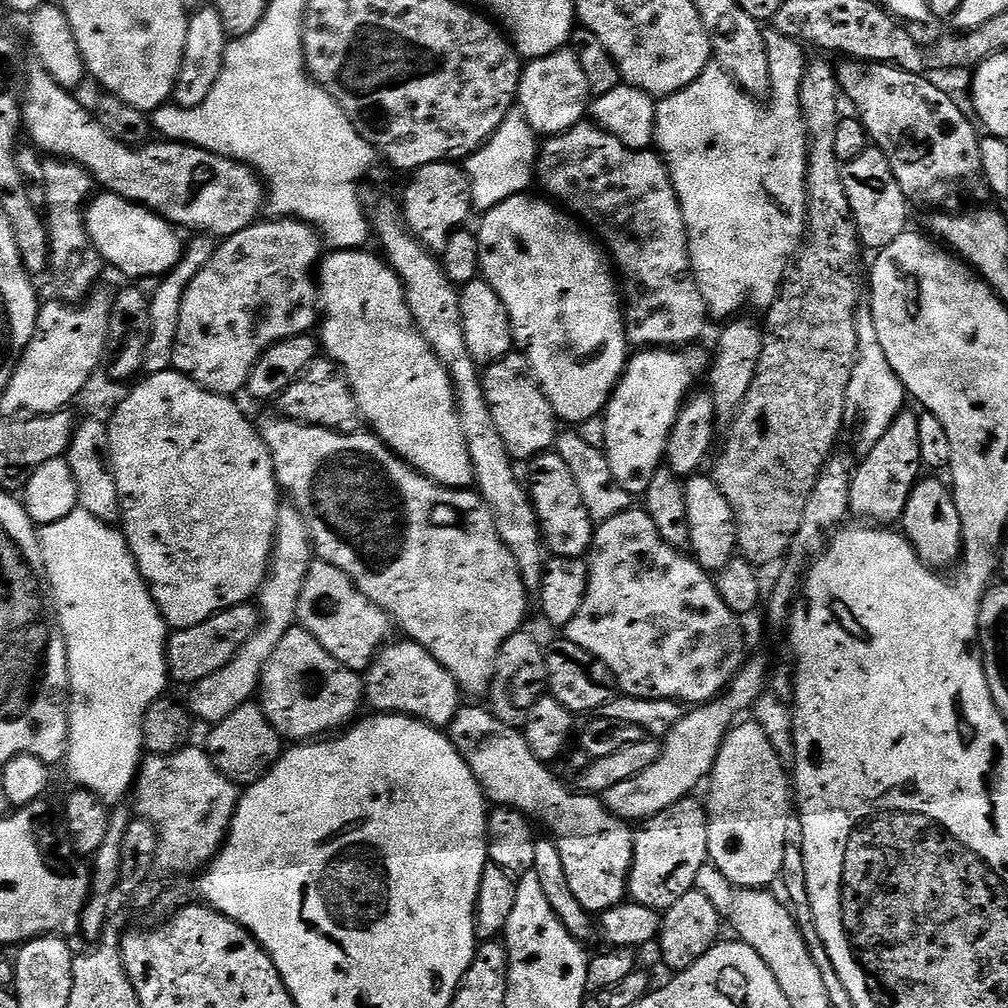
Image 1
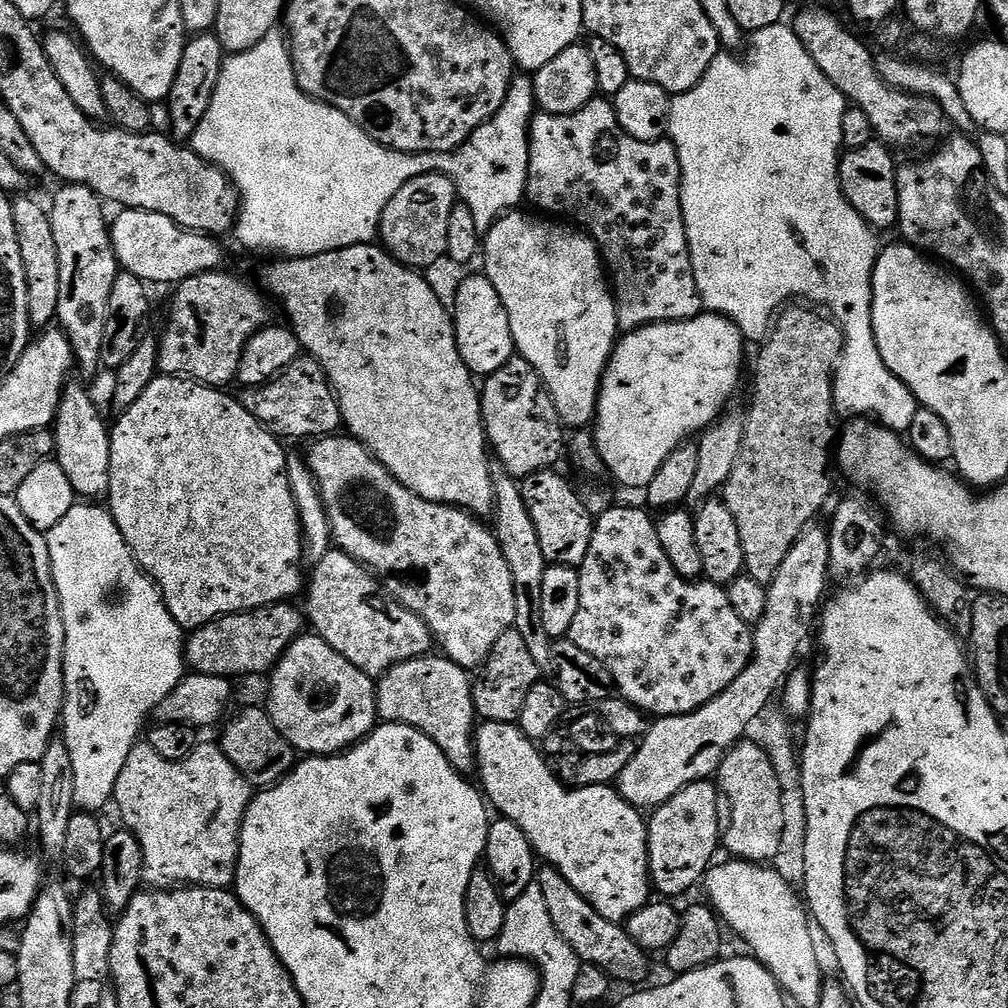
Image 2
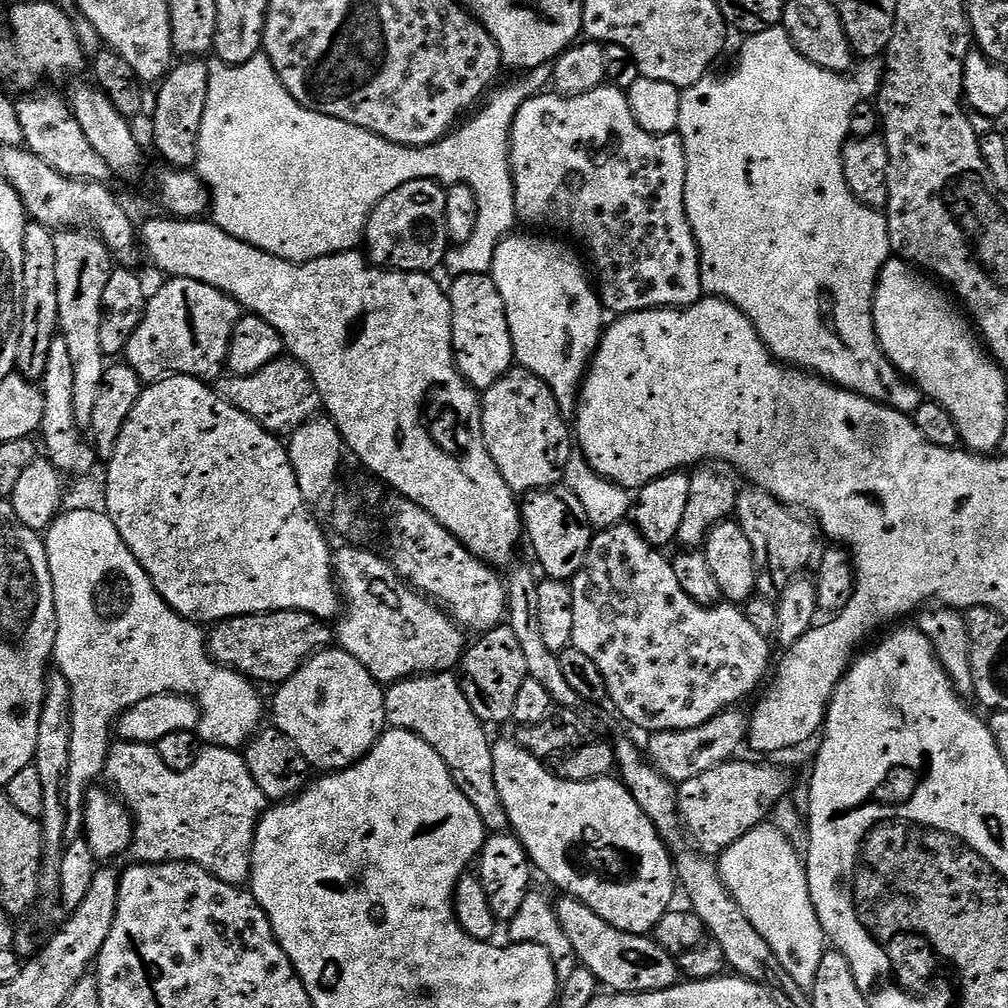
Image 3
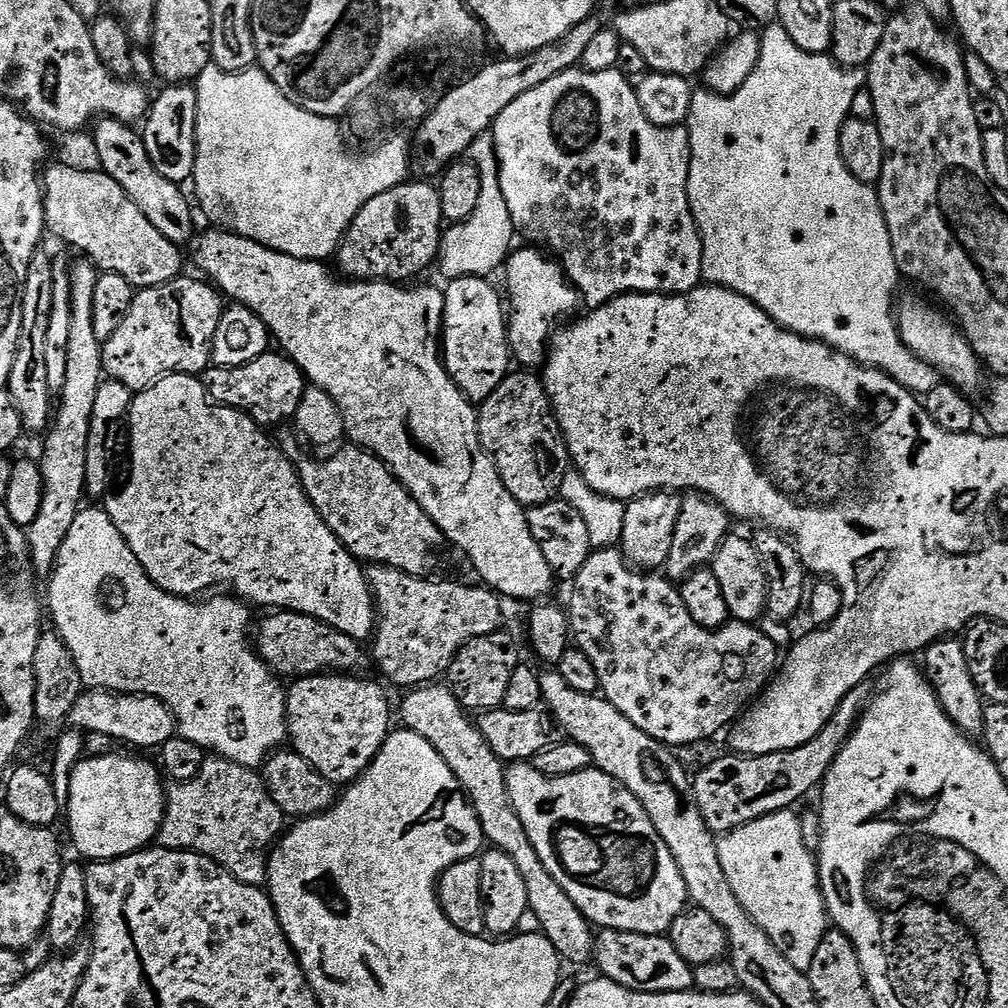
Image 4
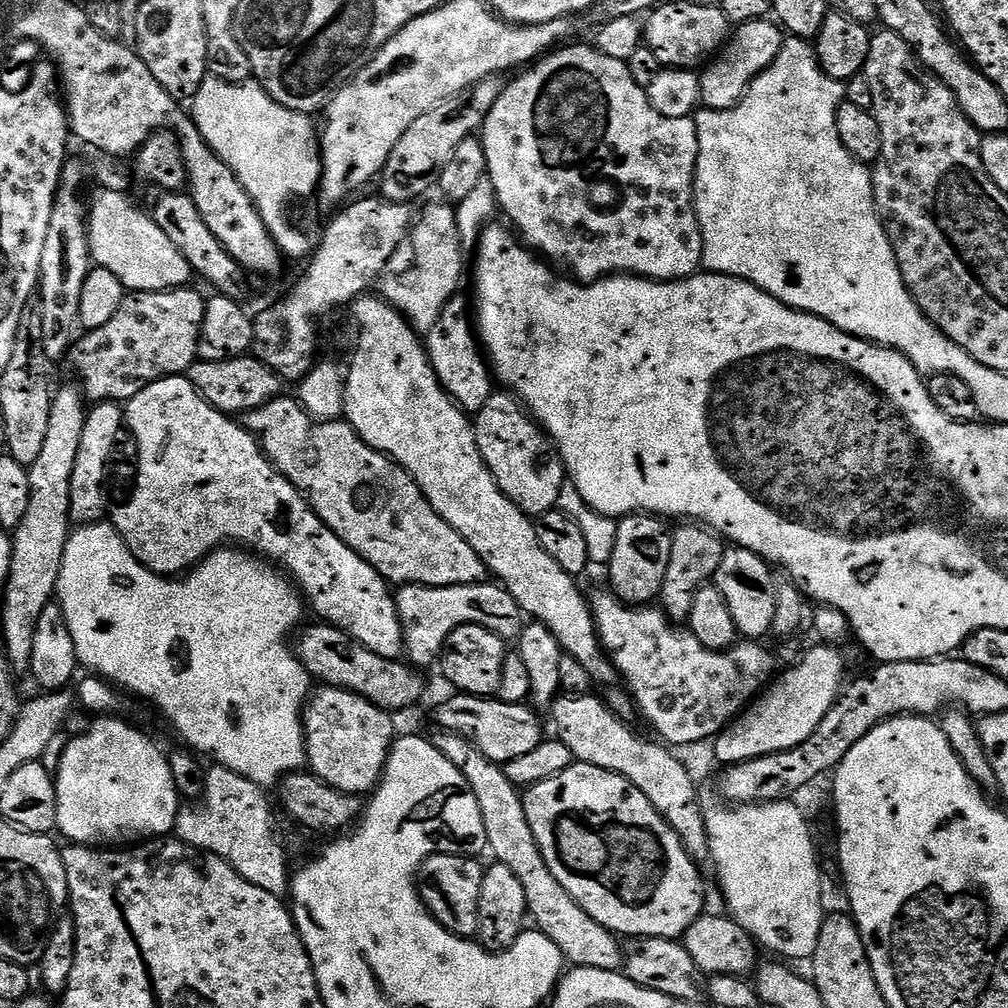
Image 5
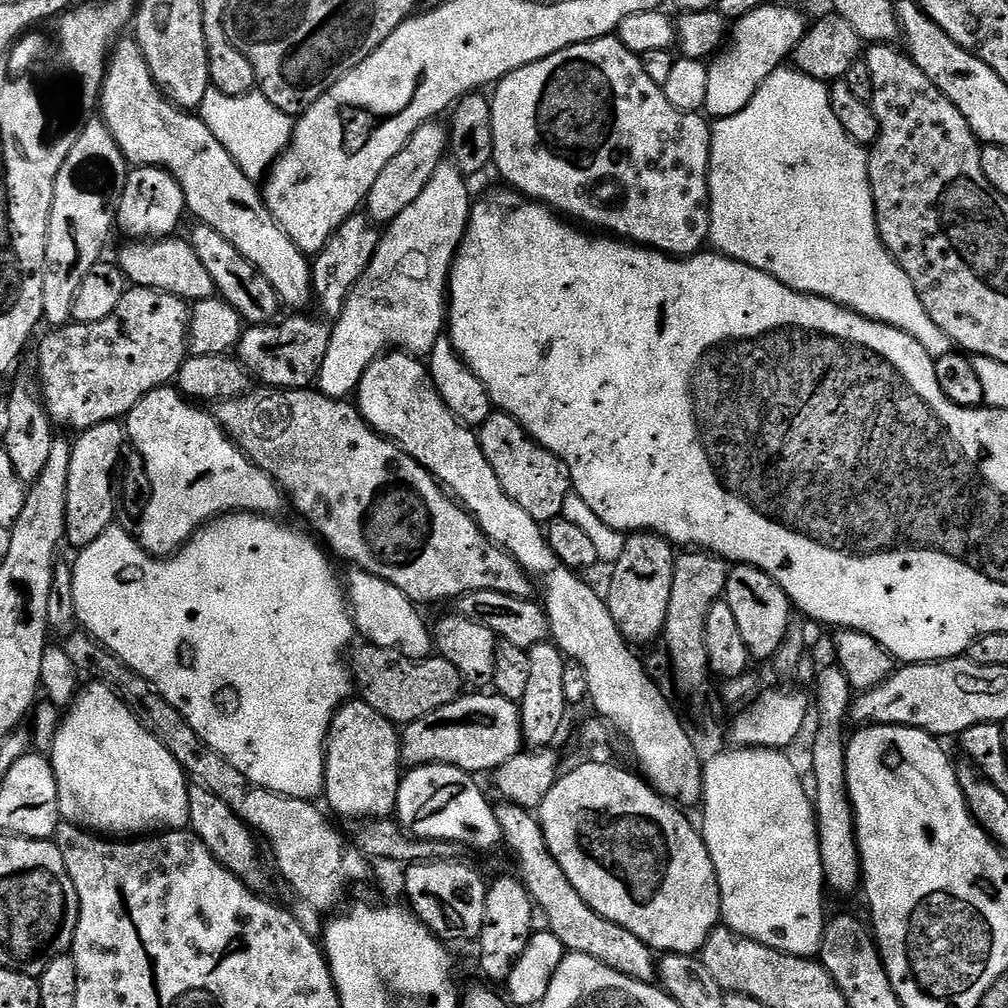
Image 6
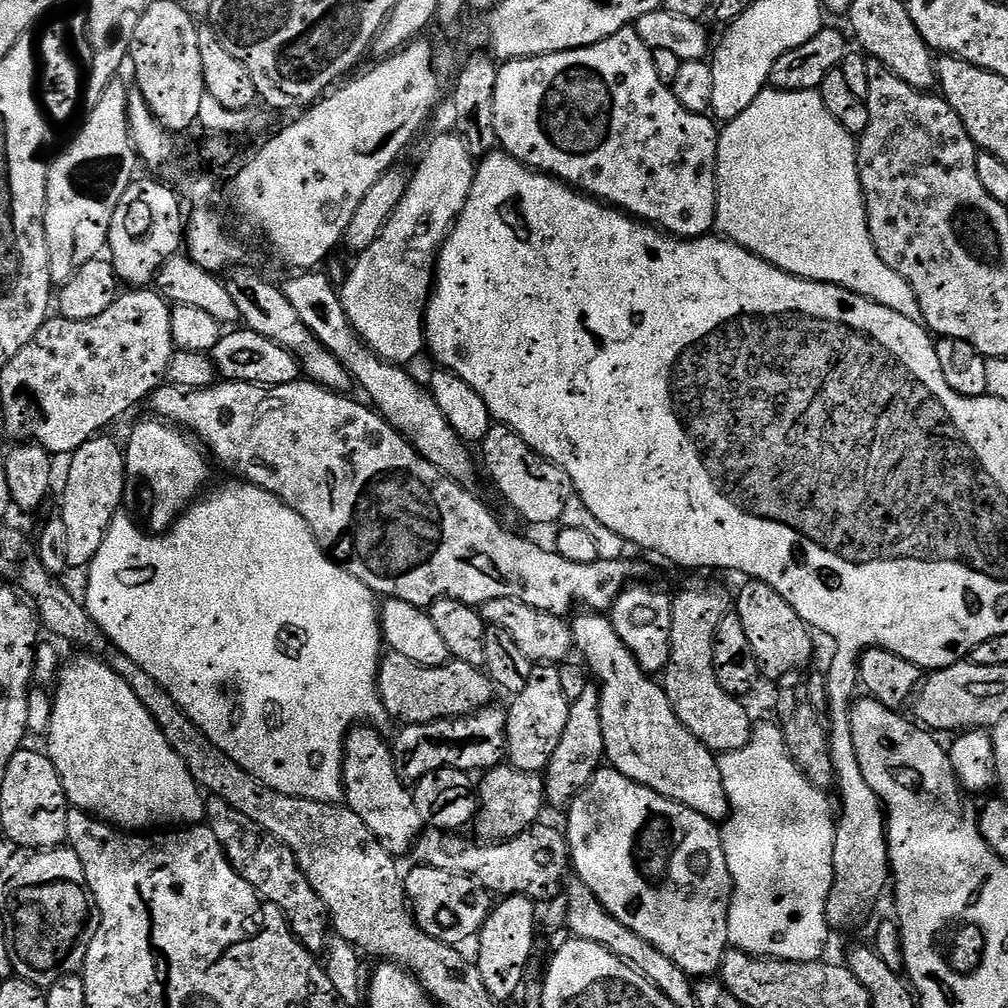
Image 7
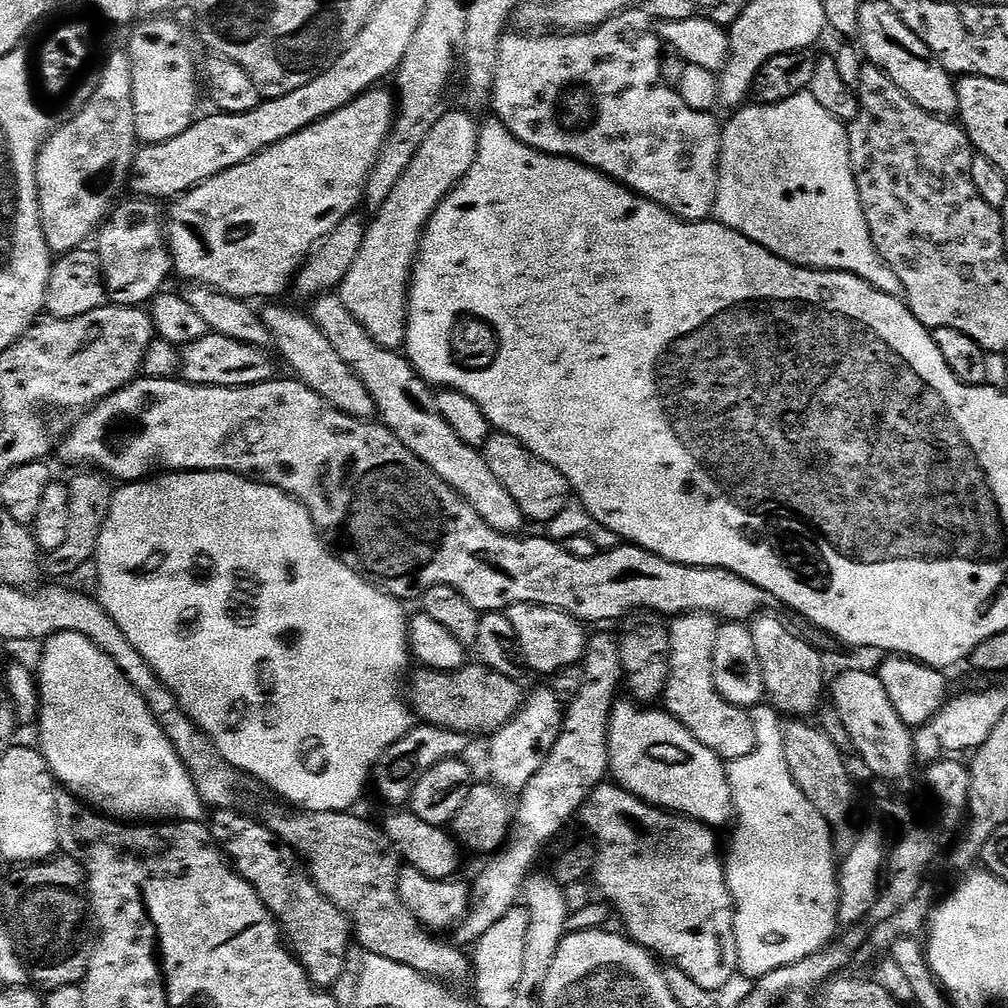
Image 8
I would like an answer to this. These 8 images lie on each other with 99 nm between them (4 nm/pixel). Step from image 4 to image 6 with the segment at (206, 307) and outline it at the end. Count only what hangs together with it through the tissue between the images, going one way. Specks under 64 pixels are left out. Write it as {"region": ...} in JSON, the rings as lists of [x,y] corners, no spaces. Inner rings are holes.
{"region":[[[132,286],[122,302],[118,302],[118,310],[114,310],[110,318],[89,324],[69,322],[62,328],[49,331],[49,336],[41,342],[36,352],[36,372],[40,375],[38,391],[48,415],[57,425],[65,424],[81,433],[106,420],[127,417],[129,410],[138,406],[146,394],[171,385],[188,351],[189,311],[189,305],[179,296],[159,292],[157,288]]]}

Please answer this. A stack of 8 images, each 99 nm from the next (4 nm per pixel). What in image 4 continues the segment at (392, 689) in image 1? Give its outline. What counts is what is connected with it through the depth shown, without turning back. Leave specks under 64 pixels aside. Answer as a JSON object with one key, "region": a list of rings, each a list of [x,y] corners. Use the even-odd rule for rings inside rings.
{"region":[[[440,682],[417,686],[407,693],[408,696],[398,704],[398,720],[405,729],[430,742],[438,754],[442,754],[442,762],[450,766],[454,778],[458,778],[460,788],[472,803],[478,822],[482,826],[485,841],[495,851],[510,854],[510,859],[517,864],[522,879],[526,881],[526,902],[528,910],[538,918],[540,932],[554,946],[561,961],[572,964],[584,964],[593,959],[596,951],[596,937],[593,925],[588,923],[583,914],[570,902],[566,890],[554,882],[550,870],[542,866],[538,858],[538,850],[534,850],[534,842],[526,834],[526,826],[522,826],[522,818],[514,810],[510,802],[510,794],[506,786],[505,761],[490,750],[490,742],[480,733],[477,721],[458,702],[452,689]]]}

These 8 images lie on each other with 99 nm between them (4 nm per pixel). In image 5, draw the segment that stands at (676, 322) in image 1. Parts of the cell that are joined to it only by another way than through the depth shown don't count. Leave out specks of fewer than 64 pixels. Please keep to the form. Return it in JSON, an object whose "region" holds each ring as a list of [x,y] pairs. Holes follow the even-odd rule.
{"region":[[[576,44],[573,48],[568,47],[561,47],[545,55],[527,70],[521,71],[517,75],[521,76],[513,84],[505,83],[498,102],[494,102],[494,110],[490,110],[484,119],[482,139],[488,163],[487,179],[496,194],[499,211],[504,211],[512,219],[511,227],[518,230],[529,249],[557,265],[560,263],[564,268],[572,268],[571,275],[580,282],[602,280],[617,274],[643,276],[650,280],[687,280],[689,276],[697,275],[704,262],[704,243],[696,217],[698,130],[695,119],[692,116],[666,118],[666,114],[658,114],[645,88],[634,82],[634,74],[630,74],[625,61],[610,58],[595,46],[587,48],[584,44]]]}

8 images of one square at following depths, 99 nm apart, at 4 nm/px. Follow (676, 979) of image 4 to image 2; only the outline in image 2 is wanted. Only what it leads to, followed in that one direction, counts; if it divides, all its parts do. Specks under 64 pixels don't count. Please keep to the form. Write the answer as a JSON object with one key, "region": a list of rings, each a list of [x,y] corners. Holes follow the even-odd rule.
{"region":[[[551,866],[541,867],[538,872],[538,883],[542,888],[543,899],[546,901],[547,911],[550,913],[555,929],[565,939],[566,945],[573,948],[578,959],[583,963],[598,966],[607,976],[611,976],[613,981],[620,983],[621,980],[624,984],[636,984],[632,986],[640,986],[645,983],[643,980],[648,976],[649,953],[631,940],[624,926],[617,921],[602,918],[602,914],[598,914],[598,910],[594,910],[594,906],[590,906],[590,902],[583,900],[574,890],[574,886],[570,886],[570,882],[566,882],[566,878],[562,878],[558,869]]]}

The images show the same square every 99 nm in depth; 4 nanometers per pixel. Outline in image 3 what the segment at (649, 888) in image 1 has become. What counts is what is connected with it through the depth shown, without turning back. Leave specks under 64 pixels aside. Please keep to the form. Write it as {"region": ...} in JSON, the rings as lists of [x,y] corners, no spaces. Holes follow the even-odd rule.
{"region":[[[740,759],[725,760],[714,770],[702,770],[702,774],[678,784],[676,801],[683,827],[697,844],[693,845],[709,858],[719,857],[750,829],[765,823],[776,803],[789,795],[786,769]]]}

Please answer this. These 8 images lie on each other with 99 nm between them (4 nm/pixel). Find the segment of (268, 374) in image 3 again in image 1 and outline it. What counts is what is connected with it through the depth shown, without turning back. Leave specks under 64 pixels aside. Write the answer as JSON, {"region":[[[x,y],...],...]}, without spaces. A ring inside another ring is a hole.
{"region":[[[317,358],[312,361],[308,371],[295,380],[287,390],[278,398],[280,404],[279,415],[285,420],[293,420],[295,424],[311,424],[314,428],[329,428],[332,432],[358,432],[361,431],[362,421],[356,411],[356,403],[348,382],[338,371],[335,364],[327,358]]]}

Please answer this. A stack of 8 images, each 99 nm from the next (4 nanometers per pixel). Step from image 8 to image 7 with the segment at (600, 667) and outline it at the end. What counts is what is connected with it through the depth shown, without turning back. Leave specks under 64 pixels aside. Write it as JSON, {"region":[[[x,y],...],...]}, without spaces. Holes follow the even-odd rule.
{"region":[[[589,682],[578,699],[570,703],[570,718],[566,718],[566,730],[562,730],[562,742],[554,750],[544,776],[544,794],[549,805],[571,805],[572,799],[586,787],[605,763],[602,718],[600,717],[600,690]]]}

